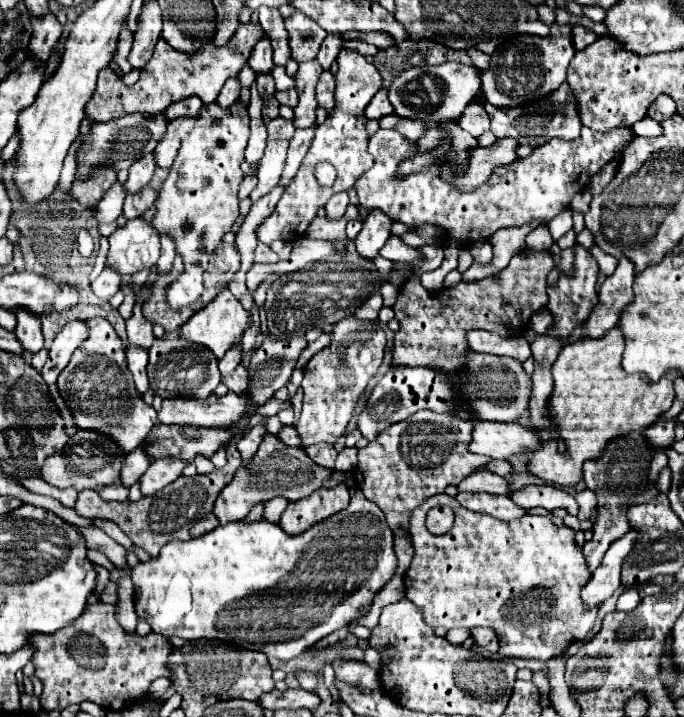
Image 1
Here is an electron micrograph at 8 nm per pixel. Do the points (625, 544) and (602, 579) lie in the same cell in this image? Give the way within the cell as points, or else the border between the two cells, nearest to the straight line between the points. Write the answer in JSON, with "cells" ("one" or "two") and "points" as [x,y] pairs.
{"cells":"one","points":[[605,572]]}

